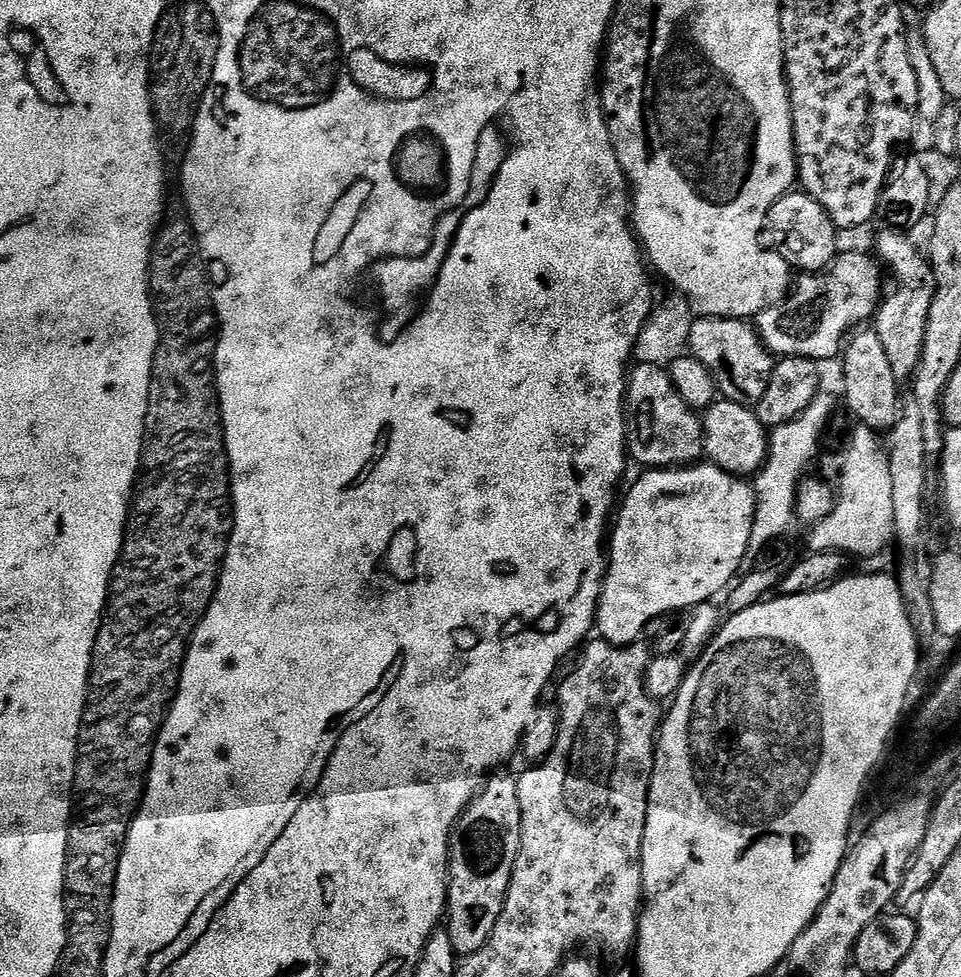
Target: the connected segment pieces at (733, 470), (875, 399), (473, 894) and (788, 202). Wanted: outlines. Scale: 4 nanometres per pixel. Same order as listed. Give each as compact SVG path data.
M717 399L703 413L704 456L722 470L732 476L741 478L755 477L764 467L764 459L768 456L769 429L758 422L755 411L749 405Z
M856 330L847 337L842 348L844 360L844 400L848 408L857 416L863 427L877 434L884 434L896 425L902 407L901 385L886 358L886 349L882 346L875 330Z
M492 774L456 820L448 840L448 907L446 930L457 957L480 952L502 914L514 862L522 842L522 806L518 802L517 777Z
M803 190L787 192L774 206L770 206L767 223L772 228L775 251L788 263L789 269L801 268L801 273L823 272L838 255L836 235L838 229L832 219L822 210L813 196Z

